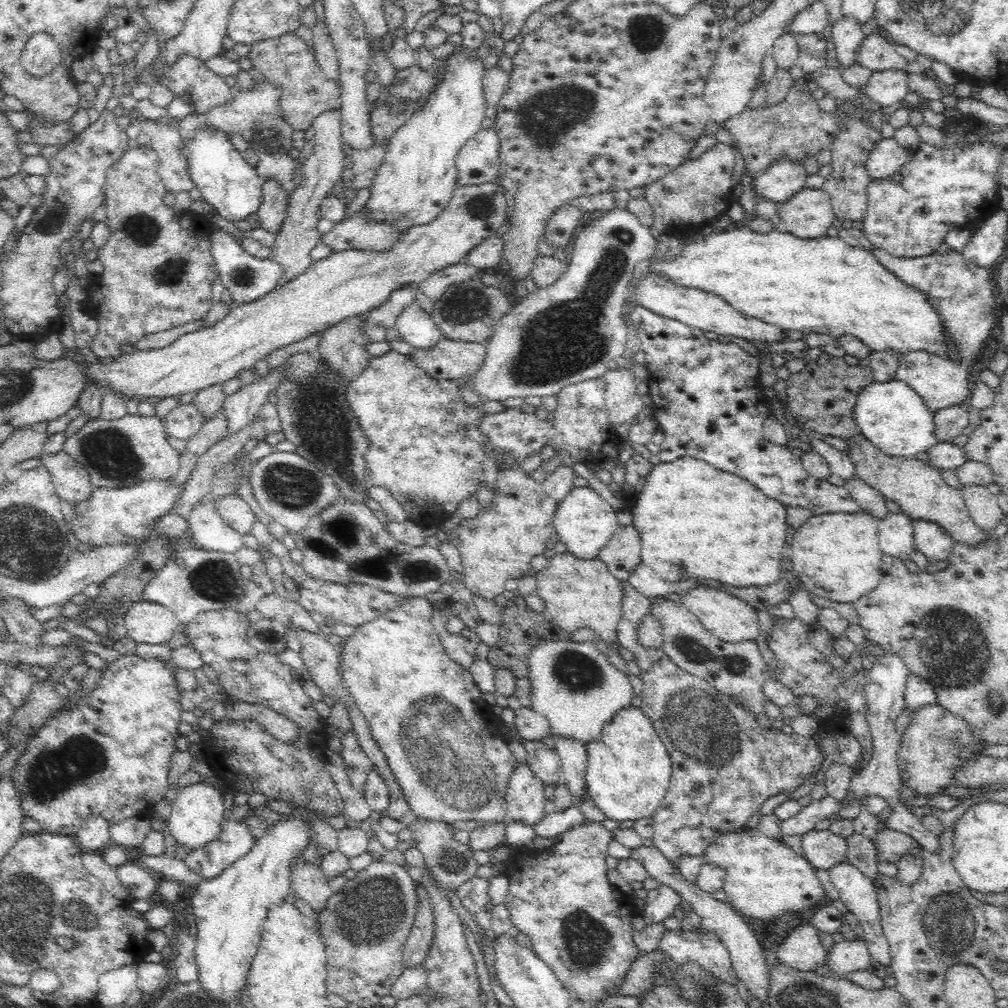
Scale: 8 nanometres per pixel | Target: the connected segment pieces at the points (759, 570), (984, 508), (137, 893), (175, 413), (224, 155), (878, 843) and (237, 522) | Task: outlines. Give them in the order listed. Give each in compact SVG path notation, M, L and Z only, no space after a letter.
M690 457L680 458L666 464L655 462L653 469L645 480L643 490L637 495L635 503L631 507L633 527L638 532L640 542L642 542L640 560L667 582L676 583L689 578L706 578L706 580L712 578L712 580L718 580L718 582L728 584L733 588L752 588L752 586L760 587L773 584L778 578L782 577L781 562L784 555L780 556L780 554L782 554L784 538L786 538L786 520L784 520L786 507L778 500L764 497L754 486L734 474L716 470L707 465L706 462Z
M962 485L959 492L974 523L984 531L993 532L995 526L1003 519L997 496L981 485Z
M126 862L114 868L119 882L125 886L131 900L152 900L155 898L159 880L155 880L149 870L135 864Z
M193 401L180 403L164 418L166 436L187 441L192 438L206 422L201 410L194 406Z
M202 126L194 130L192 139L182 144L179 150L180 157L186 159L188 178L192 179L194 186L201 192L201 198L214 206L220 216L234 222L256 213L260 208L264 179L242 157L242 153L234 148L229 138L224 130Z
M886 828L878 832L871 841L876 849L878 862L886 860L897 863L911 846L917 845L916 840L909 834Z
M225 495L214 500L214 506L218 517L228 527L241 535L250 533L255 514L246 501L234 495Z

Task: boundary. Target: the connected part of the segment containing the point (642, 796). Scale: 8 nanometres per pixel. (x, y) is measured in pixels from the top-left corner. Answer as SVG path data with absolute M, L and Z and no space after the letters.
M641 707L618 710L603 726L601 738L586 745L585 783L587 799L595 802L610 820L638 820L652 817L666 796L673 764L669 750L654 730Z

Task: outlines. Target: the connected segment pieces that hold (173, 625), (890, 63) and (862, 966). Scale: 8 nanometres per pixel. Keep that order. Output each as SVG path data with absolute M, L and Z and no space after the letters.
M144 600L126 608L122 623L125 624L128 636L136 643L146 644L164 644L182 627L173 611Z
M870 34L865 36L863 44L858 46L855 63L871 71L904 70L907 60L896 53L895 46L886 38Z
M846 940L834 944L827 951L825 959L833 977L838 980L846 980L845 977L852 972L866 970L872 962L863 940Z

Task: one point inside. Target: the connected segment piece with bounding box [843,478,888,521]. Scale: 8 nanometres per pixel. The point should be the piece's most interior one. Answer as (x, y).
(871, 501)

